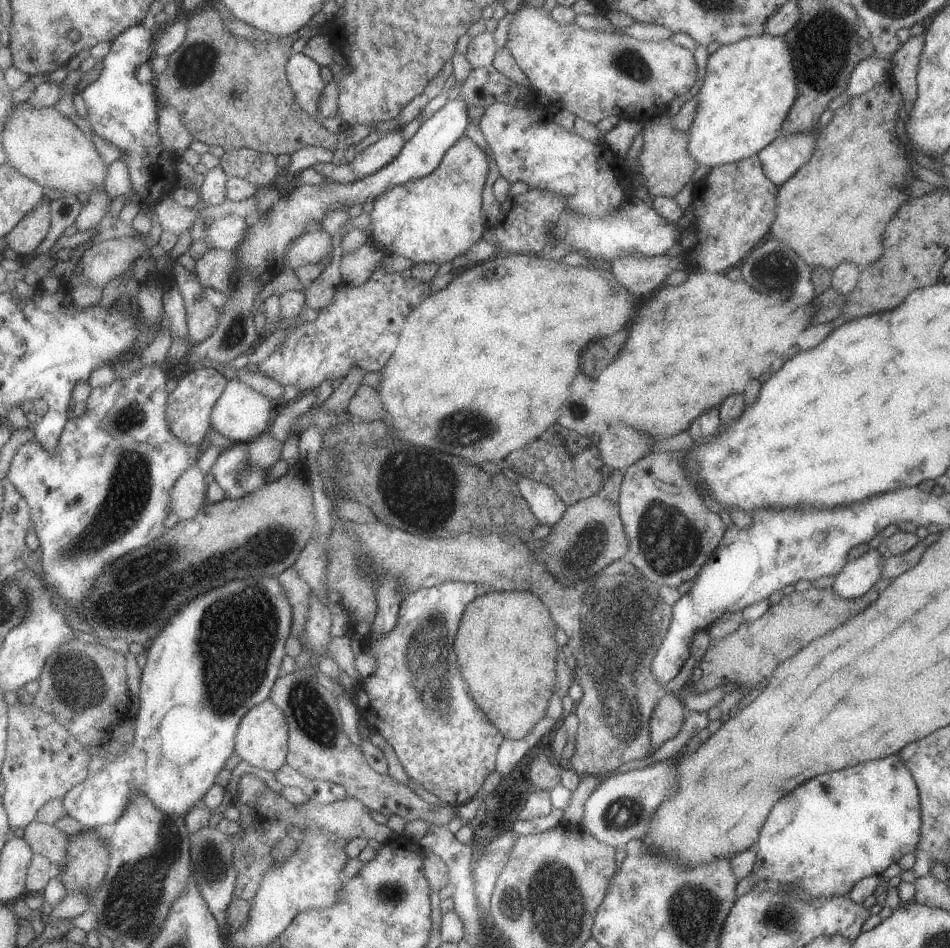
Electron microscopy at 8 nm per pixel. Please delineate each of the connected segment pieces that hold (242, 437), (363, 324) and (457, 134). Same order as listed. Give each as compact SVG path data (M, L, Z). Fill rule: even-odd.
M235 378L231 380L226 393L214 410L213 426L234 443L251 444L271 430L272 418L274 418L274 402L268 396L258 392L256 388Z
M380 266L374 277L362 287L350 287L347 284L340 286L335 300L319 310L319 317L315 322L305 321L294 330L289 331L285 340L276 348L275 352L265 361L259 364L259 369L269 378L280 382L284 387L296 386L307 394L318 390L320 384L326 380L342 382L353 372L354 368L362 368L364 371L384 371L392 356L396 353L401 342L401 333L407 319L416 308L419 308L428 298L431 298L432 284L419 280L412 276L406 280L402 274L390 271Z
M461 95L448 102L432 118L425 122L407 142L403 154L388 167L380 170L370 177L362 177L362 180L352 185L344 185L329 180L325 186L298 186L296 190L286 194L275 210L268 217L254 217L251 219L251 232L249 238L241 245L238 252L243 258L244 265L263 278L266 285L276 277L277 273L287 266L287 253L291 245L303 235L312 232L311 228L317 223L322 223L328 212L341 208L348 210L353 204L368 202L373 198L374 202L387 191L408 182L431 176L444 161L446 154L467 136L471 126L472 104L468 103Z

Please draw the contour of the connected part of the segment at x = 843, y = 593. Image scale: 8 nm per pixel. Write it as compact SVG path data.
M873 549L857 560L848 561L834 580L833 592L844 599L856 599L867 594L881 579L885 556Z

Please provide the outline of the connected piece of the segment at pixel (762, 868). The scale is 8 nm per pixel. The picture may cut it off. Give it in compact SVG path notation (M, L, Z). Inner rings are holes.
M889 755L882 759L860 763L854 768L846 768L846 770L840 770L840 772L830 772L830 774L816 776L816 778L808 780L808 784L802 784L796 790L792 790L790 794L786 794L768 814L768 819L765 821L756 843L757 858L751 873L755 880L754 886L768 891L786 892L788 886L794 885L808 892L812 897L828 897L829 895L848 897L856 882L870 876L882 876L892 863L898 863L902 856L916 852L921 840L922 822L921 803L916 782L898 755Z

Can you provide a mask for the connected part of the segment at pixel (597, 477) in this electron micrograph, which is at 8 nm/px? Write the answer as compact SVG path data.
M557 423L548 428L547 433L543 438L534 440L528 447L515 451L507 459L506 465L519 476L529 476L531 480L552 484L569 507L579 504L593 495L601 494L604 476L600 469L604 464L597 452L597 447L591 444L583 453L568 452L565 441L580 436L577 431L569 430Z

